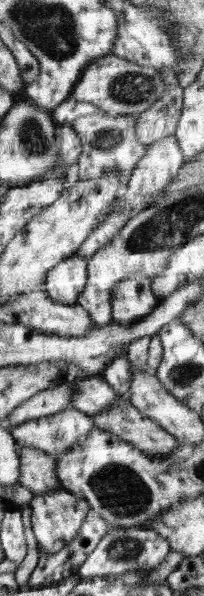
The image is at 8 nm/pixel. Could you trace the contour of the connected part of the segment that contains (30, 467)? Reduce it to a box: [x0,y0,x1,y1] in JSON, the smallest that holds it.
[18,447,63,495]

